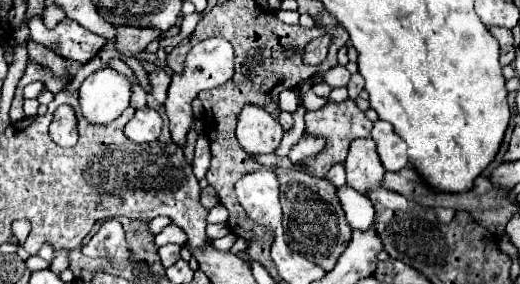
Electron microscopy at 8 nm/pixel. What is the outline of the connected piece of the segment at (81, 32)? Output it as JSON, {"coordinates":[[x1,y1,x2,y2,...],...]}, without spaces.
{"coordinates":[[68,17,62,23,58,23,54,29,44,27,44,23,36,19,32,19,28,27,32,41,42,43,54,49,54,53,70,61,76,61,80,65,94,59,94,55,98,55,98,51,106,45,106,41,100,35,94,35,92,31,84,29,82,25,74,23]]}

